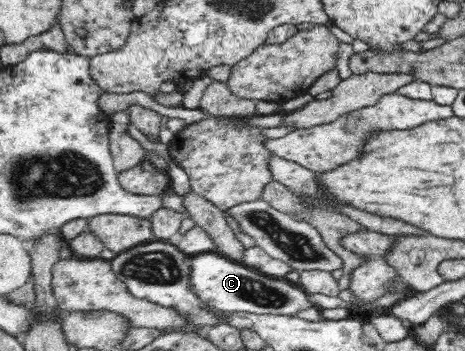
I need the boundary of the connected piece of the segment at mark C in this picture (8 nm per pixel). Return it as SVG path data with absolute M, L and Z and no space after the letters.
M203 251L189 258L192 294L215 311L294 316L297 311L315 306L311 295L308 295L301 286L283 283L277 278L262 275L218 251Z

